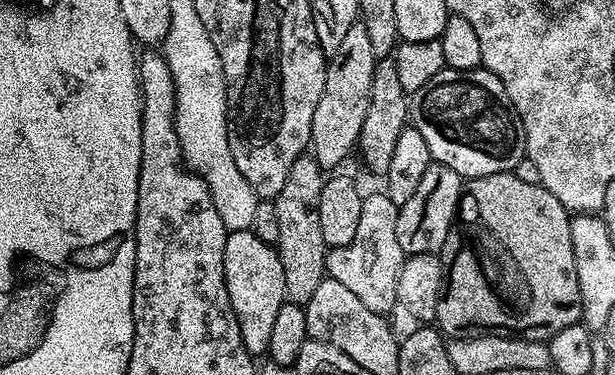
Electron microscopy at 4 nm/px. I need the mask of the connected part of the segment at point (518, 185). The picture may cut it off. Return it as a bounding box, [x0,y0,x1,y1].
[435,172,582,342]

